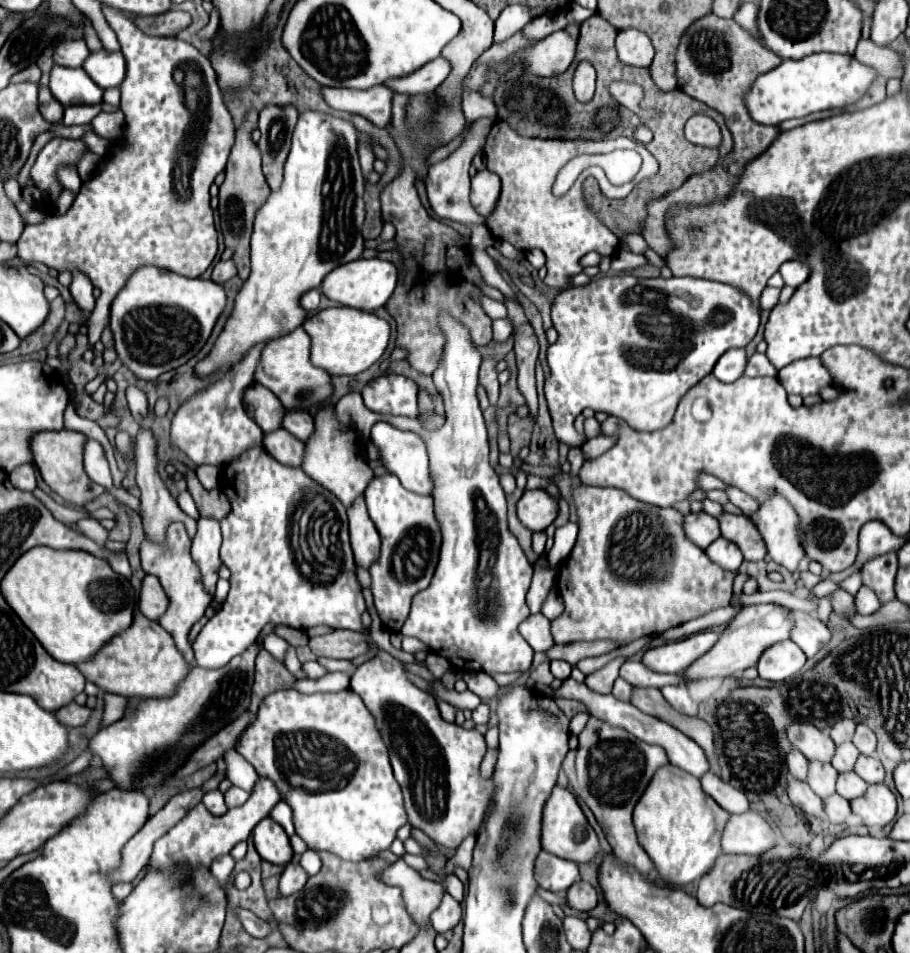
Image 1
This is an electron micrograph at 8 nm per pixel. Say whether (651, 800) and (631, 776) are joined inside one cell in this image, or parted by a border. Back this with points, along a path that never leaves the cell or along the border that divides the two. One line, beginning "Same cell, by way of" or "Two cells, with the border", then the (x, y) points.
Two cells, with the border (648, 855), (637, 838), (635, 825), (633, 824), (633, 812), (635, 812), (636, 803), (647, 789), (648, 783), (655, 776), (655, 772), (669, 762)

